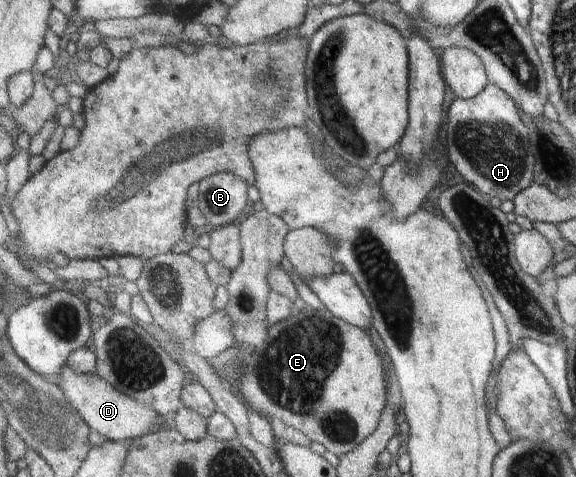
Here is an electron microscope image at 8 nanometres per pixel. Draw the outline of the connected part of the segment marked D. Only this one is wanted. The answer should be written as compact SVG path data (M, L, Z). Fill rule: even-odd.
M67 364L63 367L59 378L59 386L68 396L71 404L82 414L87 424L91 424L93 430L106 436L109 441L131 441L149 433L165 430L166 418L161 417L149 405L119 392L119 389L105 382L102 377L76 373Z

